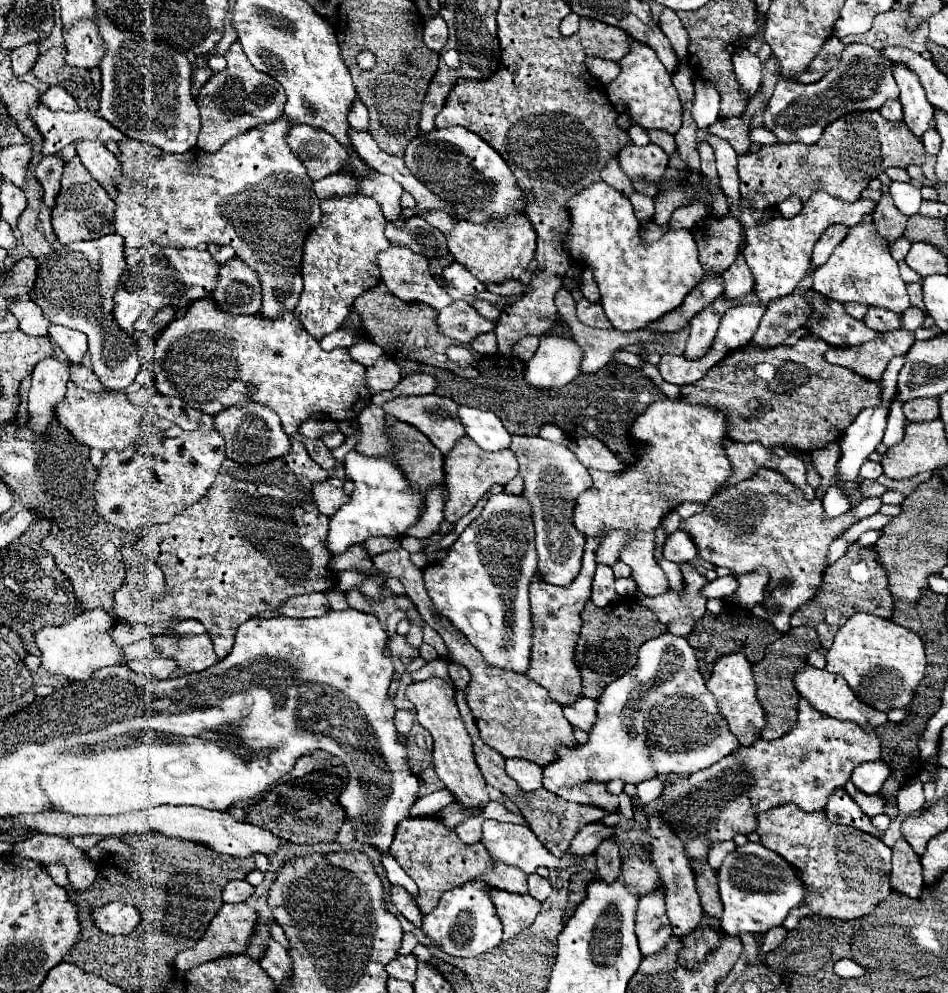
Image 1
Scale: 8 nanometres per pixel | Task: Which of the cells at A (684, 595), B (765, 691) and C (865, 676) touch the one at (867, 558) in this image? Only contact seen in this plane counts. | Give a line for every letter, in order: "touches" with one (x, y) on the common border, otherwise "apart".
A: apart
B: touches (813, 629)
C: touches (851, 616)

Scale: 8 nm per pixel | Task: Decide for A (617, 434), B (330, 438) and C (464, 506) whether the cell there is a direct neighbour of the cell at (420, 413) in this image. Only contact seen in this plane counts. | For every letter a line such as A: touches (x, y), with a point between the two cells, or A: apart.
A: touches (447, 397)
B: apart
C: touches (454, 443)

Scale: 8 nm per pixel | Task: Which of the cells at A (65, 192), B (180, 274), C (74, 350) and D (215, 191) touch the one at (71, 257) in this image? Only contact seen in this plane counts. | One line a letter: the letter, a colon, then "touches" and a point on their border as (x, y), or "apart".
A: touches (92, 239)
B: touches (113, 304)
C: touches (74, 329)
D: touches (121, 237)

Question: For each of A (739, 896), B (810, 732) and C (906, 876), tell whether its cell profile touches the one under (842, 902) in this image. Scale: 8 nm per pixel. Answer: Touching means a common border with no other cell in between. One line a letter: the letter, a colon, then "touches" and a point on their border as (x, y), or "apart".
A: touches (796, 872)
B: touches (782, 805)
C: touches (891, 866)

